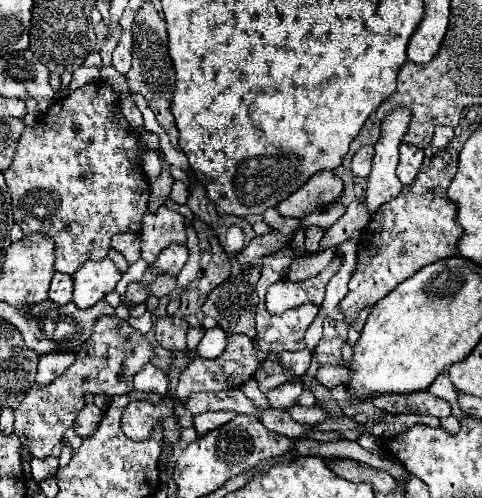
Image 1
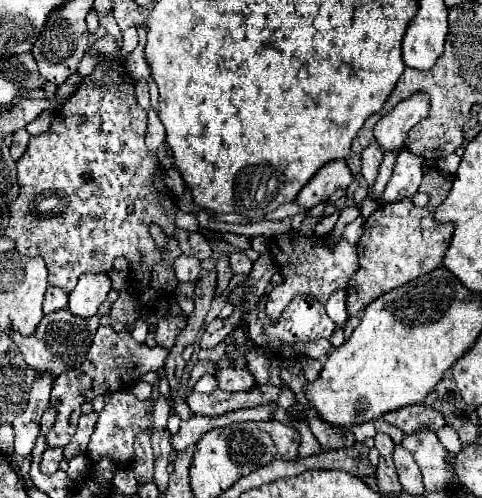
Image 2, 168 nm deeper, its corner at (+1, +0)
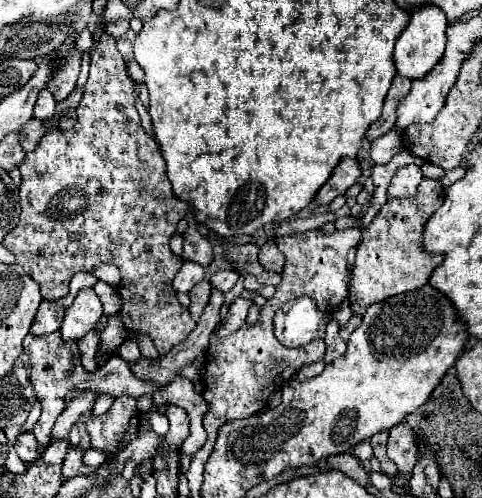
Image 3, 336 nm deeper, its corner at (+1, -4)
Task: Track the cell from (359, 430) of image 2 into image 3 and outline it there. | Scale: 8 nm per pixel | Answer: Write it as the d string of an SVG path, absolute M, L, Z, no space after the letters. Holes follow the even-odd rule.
M362 440L360 444L354 446L352 454L356 454L356 458L360 460L370 460L372 458L372 446L370 446L370 440Z

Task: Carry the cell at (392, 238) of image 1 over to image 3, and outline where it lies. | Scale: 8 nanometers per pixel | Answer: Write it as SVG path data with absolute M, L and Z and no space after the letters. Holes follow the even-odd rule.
M424 178L420 182L418 194L412 198L388 200L372 224L362 230L362 242L358 246L356 264L352 270L352 280L348 286L348 300L354 314L362 316L370 304L382 302L390 296L416 290L424 286L432 270L444 260L442 254L430 254L422 246L422 234L428 218L442 206L444 188L440 180Z

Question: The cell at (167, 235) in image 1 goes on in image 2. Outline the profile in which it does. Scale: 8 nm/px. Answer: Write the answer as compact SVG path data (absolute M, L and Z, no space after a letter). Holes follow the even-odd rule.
M176 230L176 240L180 242L180 248L184 254L188 256L196 256L198 260L206 260L212 254L212 248L208 244L208 240L200 234L200 232L184 232L184 230Z

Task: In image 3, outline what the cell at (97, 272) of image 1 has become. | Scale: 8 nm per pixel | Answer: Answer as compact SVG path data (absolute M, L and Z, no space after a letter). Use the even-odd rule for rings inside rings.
M82 288L78 296L74 298L74 304L66 310L64 322L62 322L62 338L82 338L90 330L96 328L96 322L102 316L102 302L94 288Z

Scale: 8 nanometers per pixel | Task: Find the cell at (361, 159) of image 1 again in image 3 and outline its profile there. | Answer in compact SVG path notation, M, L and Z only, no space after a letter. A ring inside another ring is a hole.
M390 130L388 134L376 138L372 142L372 148L370 148L370 156L372 156L372 162L376 164L386 164L394 154L398 154L402 150L402 138L396 130Z

